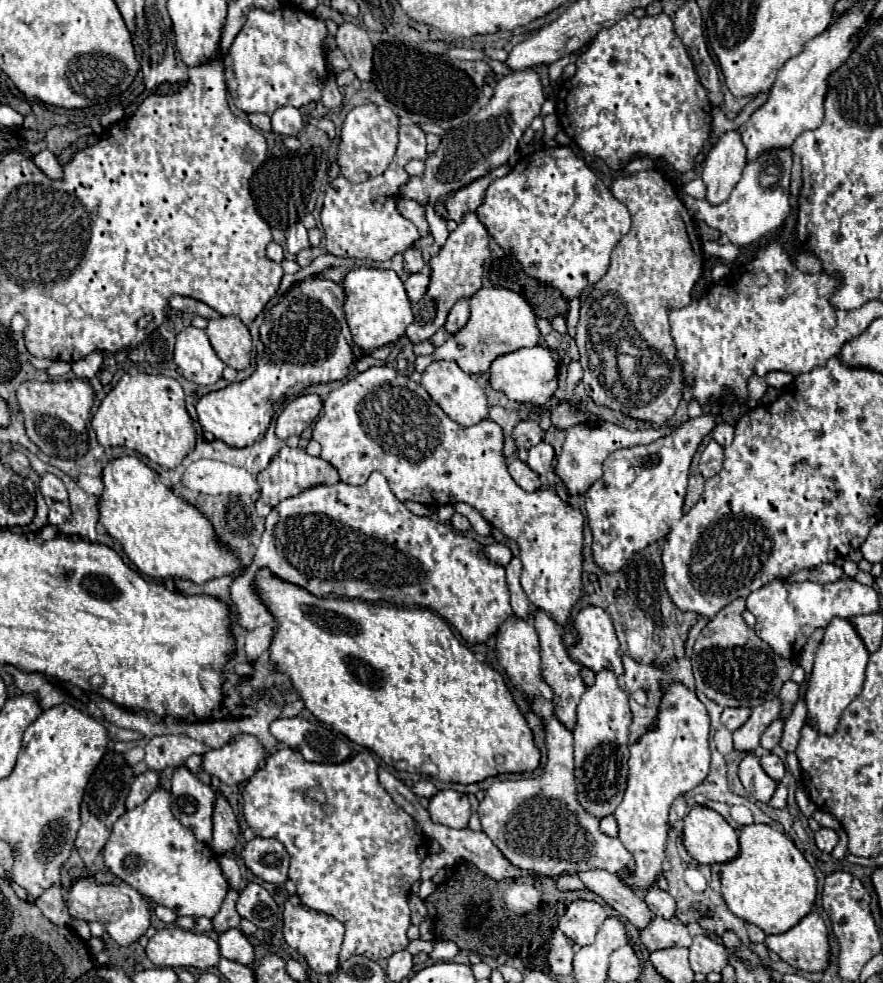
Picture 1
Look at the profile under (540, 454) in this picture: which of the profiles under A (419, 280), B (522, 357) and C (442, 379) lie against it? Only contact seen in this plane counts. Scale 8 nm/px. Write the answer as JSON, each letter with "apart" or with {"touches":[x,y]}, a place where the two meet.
{"A":"apart","B":"apart","C":"apart"}

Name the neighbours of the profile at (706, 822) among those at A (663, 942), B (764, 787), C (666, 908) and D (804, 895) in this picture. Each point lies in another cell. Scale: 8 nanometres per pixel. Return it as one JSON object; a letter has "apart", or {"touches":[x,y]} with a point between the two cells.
{"A":"apart","B":"apart","C":"apart","D":{"touches":[737,851]}}

